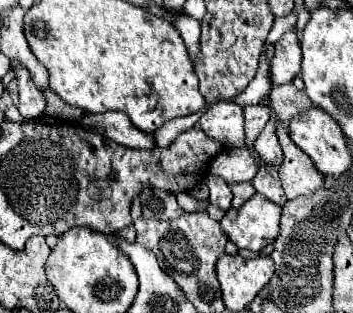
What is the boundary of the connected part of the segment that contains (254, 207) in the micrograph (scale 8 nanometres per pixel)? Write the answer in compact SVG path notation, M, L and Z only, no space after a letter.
M255 193L241 209L229 209L221 219L221 231L239 249L261 251L279 235L281 207Z

